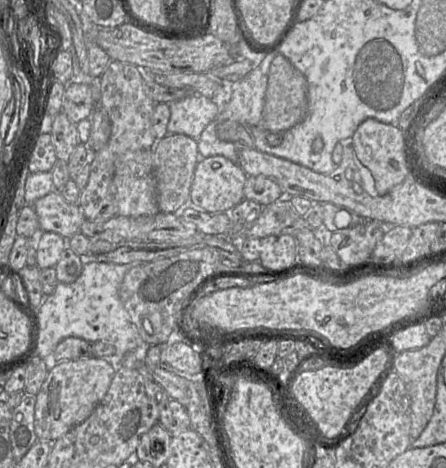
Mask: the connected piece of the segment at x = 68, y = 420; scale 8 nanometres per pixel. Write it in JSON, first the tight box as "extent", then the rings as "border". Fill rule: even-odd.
{"extent":[34,357,116,441],"border":[[[97,357],[50,363],[48,375],[36,395],[34,428],[38,440],[56,441],[88,419],[108,392],[116,370],[115,361]]]}

